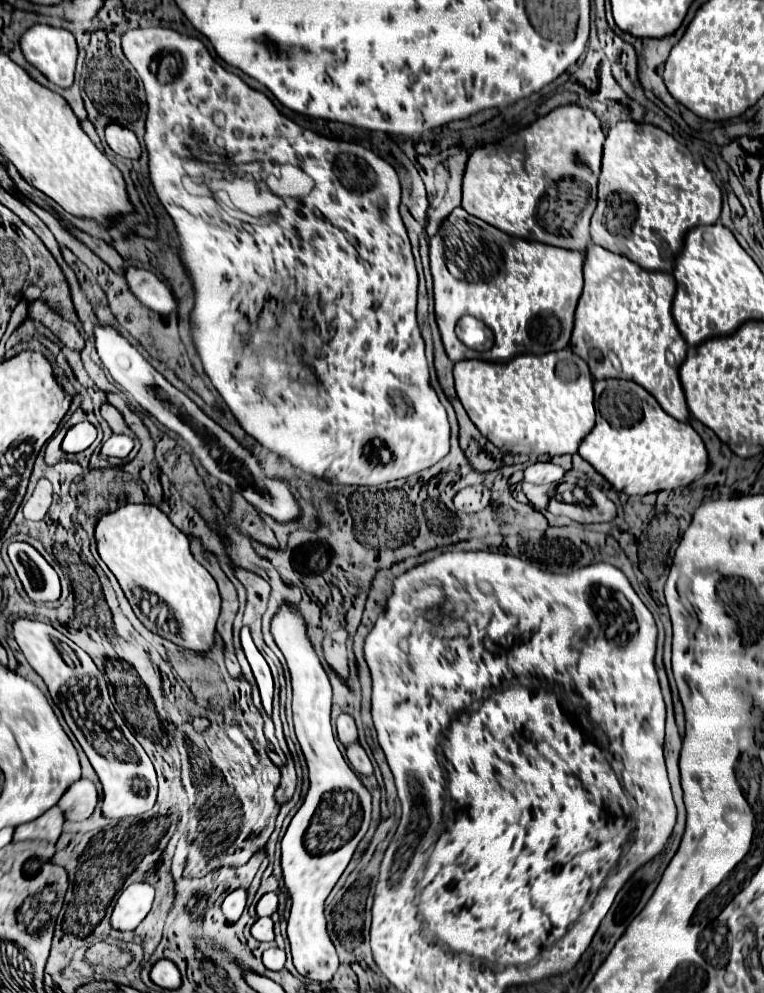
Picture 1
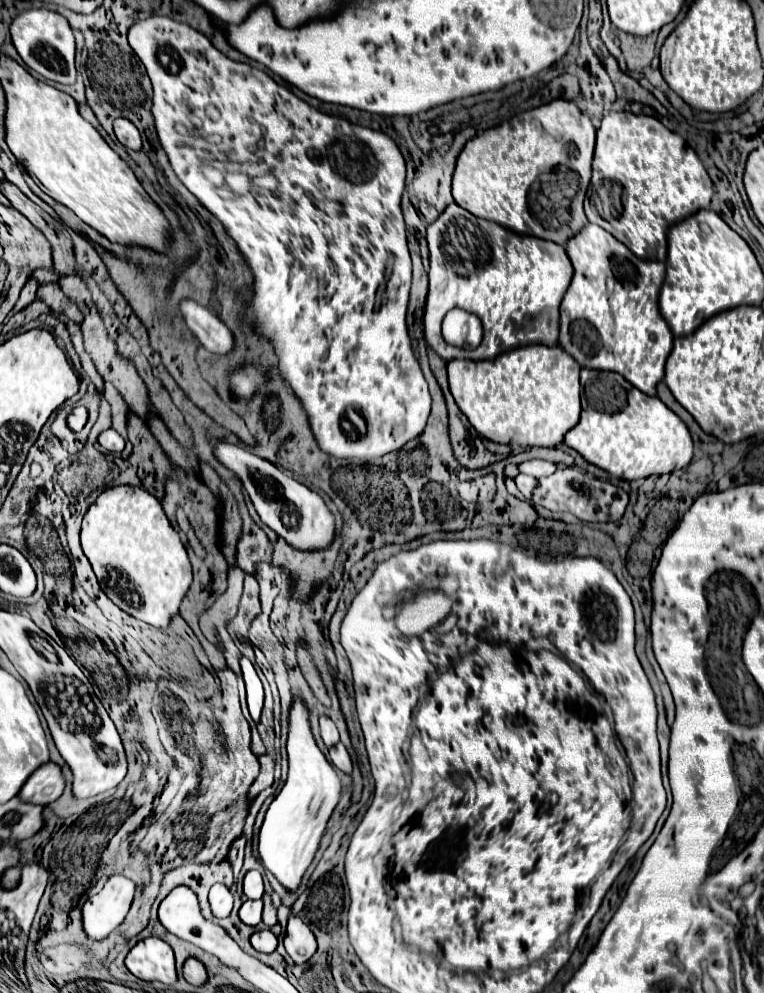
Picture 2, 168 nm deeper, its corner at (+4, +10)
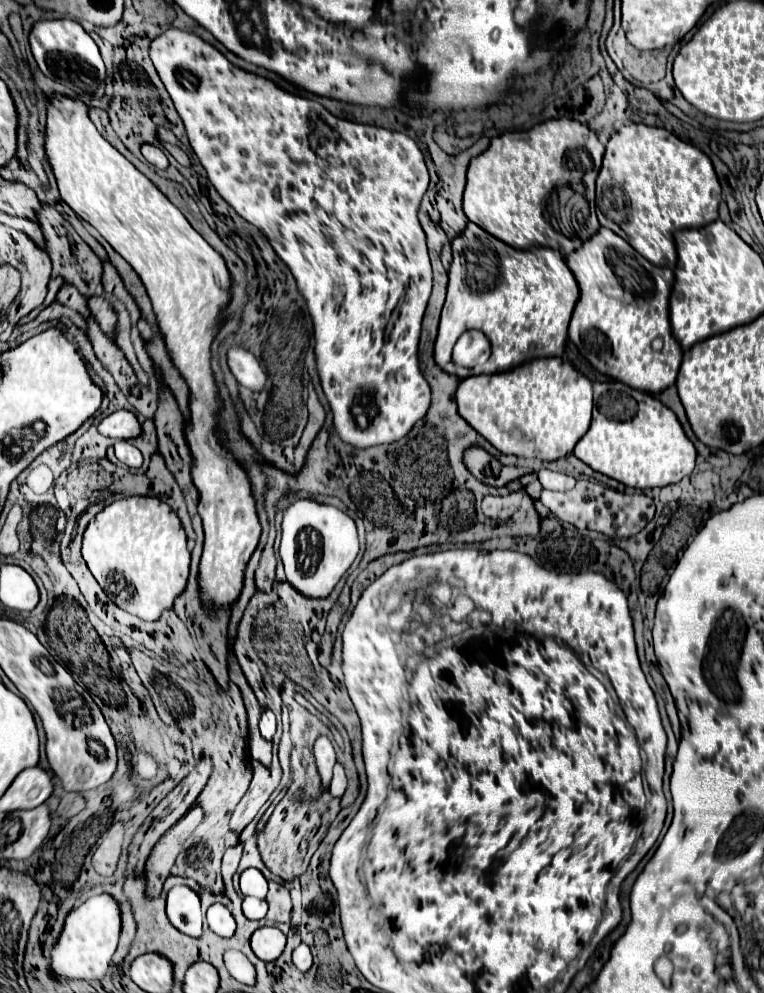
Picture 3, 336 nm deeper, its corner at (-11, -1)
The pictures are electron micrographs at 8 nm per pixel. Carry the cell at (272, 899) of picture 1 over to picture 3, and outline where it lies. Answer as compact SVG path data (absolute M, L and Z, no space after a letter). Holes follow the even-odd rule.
M249 868L241 874L241 894L243 896L255 896L255 898L261 898L265 900L267 898L267 878L255 870L255 868Z

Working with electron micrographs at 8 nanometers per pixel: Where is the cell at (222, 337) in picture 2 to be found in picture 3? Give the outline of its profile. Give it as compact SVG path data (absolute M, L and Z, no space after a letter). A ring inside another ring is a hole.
M233 344L227 352L227 364L239 384L249 390L261 390L265 384L265 372L261 370L257 358L241 344Z

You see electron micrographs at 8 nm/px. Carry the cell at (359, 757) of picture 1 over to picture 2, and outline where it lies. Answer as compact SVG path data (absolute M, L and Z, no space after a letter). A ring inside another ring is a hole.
M336 743L334 747L330 747L326 757L332 761L332 765L334 765L338 771L342 771L342 773L352 773L352 759L350 759L350 755L348 755L348 751L346 751L346 747L344 747L342 743Z

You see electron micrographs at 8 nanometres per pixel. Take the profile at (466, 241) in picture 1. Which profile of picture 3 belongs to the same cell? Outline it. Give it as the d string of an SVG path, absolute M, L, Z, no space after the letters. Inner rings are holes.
M469 222L469 224L467 224L467 228L465 228L465 230L463 230L463 232L461 232L461 234L459 234L459 236L457 236L457 238L453 238L453 242L451 242L451 248L453 248L453 262L451 262L451 268L449 268L449 288L447 288L447 300L445 300L445 306L443 306L443 312L441 312L441 324L439 324L439 336L437 336L437 342L435 342L435 362L437 362L437 364L439 364L439 366L441 366L441 368L443 368L443 370L445 370L445 372L451 372L451 374L455 374L455 376L459 376L459 378L467 378L467 376L471 376L471 374L479 374L479 372L481 372L481 374L495 374L495 372L505 372L505 370L509 370L509 368L513 368L513 366L519 366L519 364L523 364L523 362L527 362L527 360L533 360L533 358L543 358L543 356L563 356L563 354L565 354L565 342L567 342L567 326L569 326L569 320L571 320L571 314L573 314L573 308L575 308L575 304L577 304L577 298L579 298L579 284L577 284L577 280L575 280L575 276L573 276L573 272L571 272L571 270L569 270L569 266L567 266L567 262L565 262L565 258L563 258L563 254L561 254L561 252L559 252L559 250L553 250L553 248L529 248L529 250L517 250L517 248L511 248L511 246L509 246L509 244L505 244L505 242L501 242L501 240L497 240L497 238L495 238L495 236L493 236L493 234L489 234L489 232L485 232L485 230L483 230L483 228L479 228L479 226L477 226L477 224L473 224L473 222ZM471 328L475 328L475 330L481 330L481 332L485 332L485 336L487 336L487 338L489 338L489 340L491 340L491 358L489 358L489 362L485 362L485 364L483 364L483 366L481 366L481 370L479 370L479 372L477 372L477 370L475 370L475 368L461 368L461 366L457 366L457 364L453 364L453 360L451 360L451 352L453 352L453 346L455 346L455 342L457 342L457 338L459 338L459 336L461 336L461 334L463 334L463 330L471 330Z

